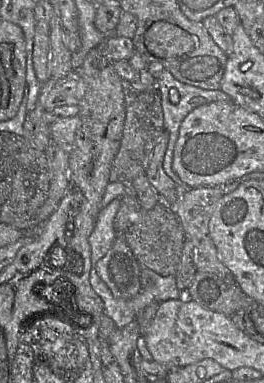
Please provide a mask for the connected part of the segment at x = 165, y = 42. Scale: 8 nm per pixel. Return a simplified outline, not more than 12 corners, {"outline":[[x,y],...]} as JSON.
{"outline":[[165,21],[144,33],[148,52],[176,59],[194,49],[192,35]]}

